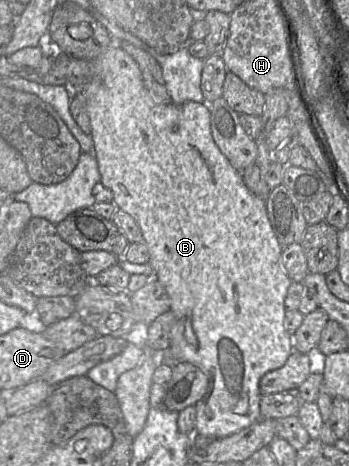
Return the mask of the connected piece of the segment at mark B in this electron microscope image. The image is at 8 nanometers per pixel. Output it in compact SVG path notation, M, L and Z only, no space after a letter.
M116 43L101 56L92 60L94 76L84 85L79 85L86 96L87 112L91 124L91 137L94 144L95 157L101 175L101 183L113 193L113 203L118 209L131 215L139 225L144 241L150 252L149 264L153 268L153 279L157 279L166 289L170 300L170 309L177 321L171 332L168 359L175 362L189 362L199 367L209 378L206 394L196 404L195 434L208 438L223 438L235 434L262 419L260 413L261 393L260 379L267 372L281 368L293 349L293 337L284 327L286 313L285 298L291 284L282 264L282 247L270 224L266 200L254 195L245 185L242 172L229 162L215 143L211 132L211 114L208 104L187 101L181 104L157 103L145 88L138 63Z

